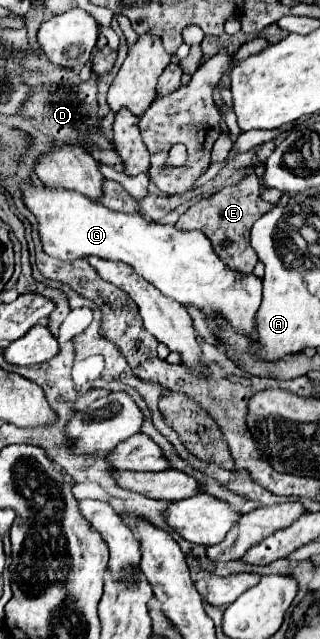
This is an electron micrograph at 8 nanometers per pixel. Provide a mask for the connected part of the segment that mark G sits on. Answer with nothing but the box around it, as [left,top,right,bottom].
[19,182,261,332]

